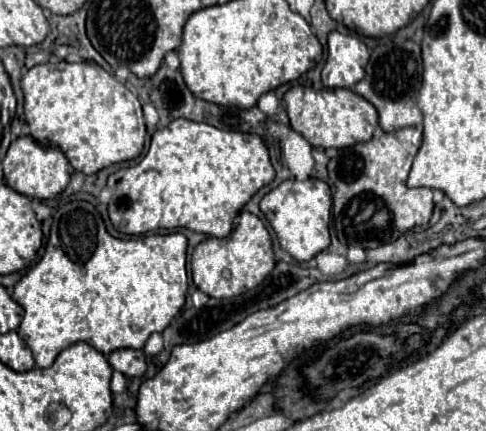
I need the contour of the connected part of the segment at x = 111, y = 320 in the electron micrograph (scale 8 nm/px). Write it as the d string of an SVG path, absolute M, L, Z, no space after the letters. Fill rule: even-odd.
M71 201L67 203L65 207L61 207L55 215L53 215L53 225L51 225L51 237L45 245L45 253L43 257L39 259L39 263L25 275L21 277L21 281L15 285L15 291L13 291L13 299L23 307L23 319L21 319L21 325L19 325L19 335L27 341L27 345L31 347L33 351L33 357L35 357L35 363L37 367L49 367L55 357L67 349L69 345L77 343L77 341L85 341L89 345L93 345L99 353L111 353L115 349L121 349L121 347L129 347L129 349L141 349L145 345L145 341L149 339L151 333L155 331L163 331L171 319L181 311L181 307L185 305L185 295L187 295L187 269L185 269L185 263L187 263L187 237L183 233L169 233L169 235L147 235L147 237L139 237L139 239L117 239L117 237L111 237L105 223L103 223L103 217L101 213L95 209L95 205L91 205L89 201Z

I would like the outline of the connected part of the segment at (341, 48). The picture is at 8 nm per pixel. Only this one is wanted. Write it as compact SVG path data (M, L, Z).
M339 31L329 33L329 57L323 67L325 87L353 87L365 75L369 51L357 37L343 35Z

